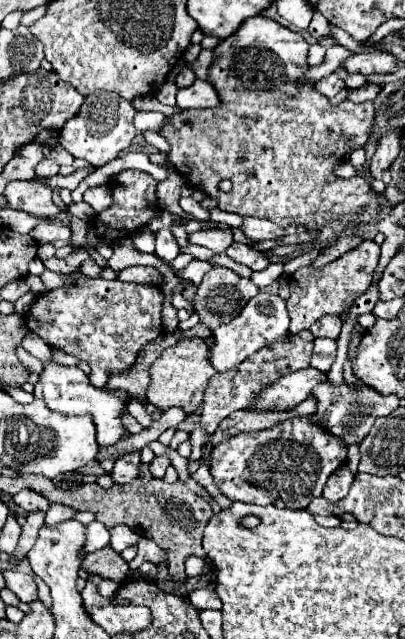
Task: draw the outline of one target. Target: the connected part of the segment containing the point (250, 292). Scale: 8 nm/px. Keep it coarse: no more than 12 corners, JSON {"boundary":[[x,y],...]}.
{"boundary":[[213,267],[193,303],[201,323],[217,329],[257,293],[251,279]]}

